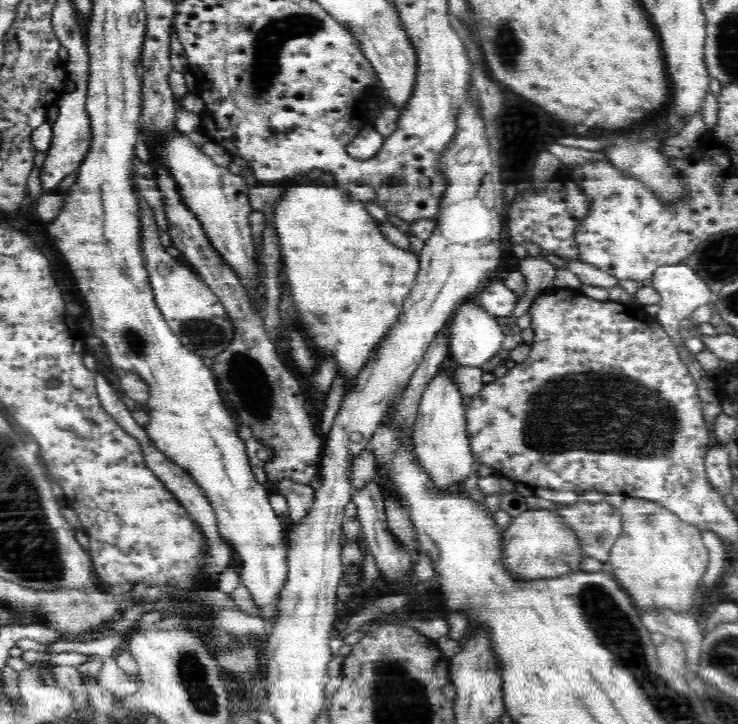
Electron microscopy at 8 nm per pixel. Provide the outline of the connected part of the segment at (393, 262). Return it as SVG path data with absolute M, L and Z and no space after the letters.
M296 175L270 184L285 188L274 203L271 226L278 237L280 258L283 257L300 326L306 336L310 336L312 346L320 348L321 361L332 359L338 365L337 375L345 380L346 394L358 370L366 364L384 334L400 316L404 300L419 272L418 253L388 242L364 203L350 200L350 194L336 184L328 186L307 175Z

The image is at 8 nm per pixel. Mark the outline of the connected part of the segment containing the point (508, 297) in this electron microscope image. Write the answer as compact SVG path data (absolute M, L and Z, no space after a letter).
M494 279L487 281L486 290L480 294L482 306L494 318L512 315L518 299L518 295L514 294L514 291L506 288L502 282L496 282Z

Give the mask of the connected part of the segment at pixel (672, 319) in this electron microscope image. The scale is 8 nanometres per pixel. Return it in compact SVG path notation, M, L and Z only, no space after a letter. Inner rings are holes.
M684 262L667 264L656 268L651 279L653 290L656 290L657 294L660 295L660 309L656 315L656 319L666 330L668 336L672 338L674 345L678 348L683 348L685 344L683 344L684 339L679 332L681 330L680 321L683 318L689 319L691 312L695 311L696 308L713 302L715 296L708 289L706 281Z

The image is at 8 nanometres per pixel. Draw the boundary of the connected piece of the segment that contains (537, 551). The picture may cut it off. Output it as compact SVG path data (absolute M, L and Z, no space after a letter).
M528 509L517 517L505 522L502 536L502 553L506 560L506 569L512 576L526 580L555 579L580 570L586 553L580 545L578 535L564 523L558 511L548 509Z

